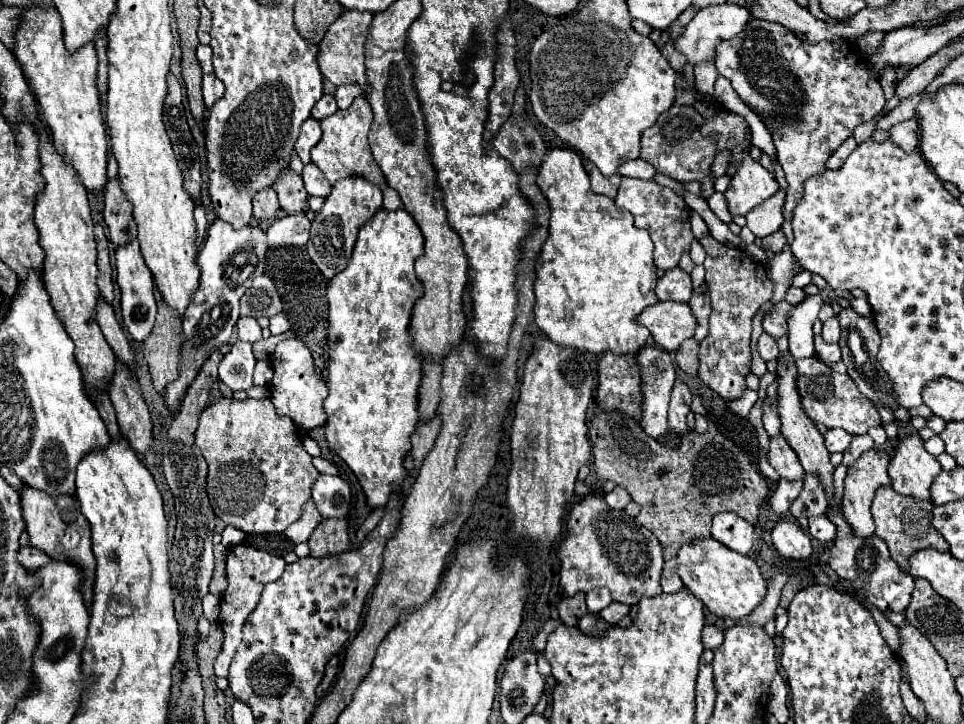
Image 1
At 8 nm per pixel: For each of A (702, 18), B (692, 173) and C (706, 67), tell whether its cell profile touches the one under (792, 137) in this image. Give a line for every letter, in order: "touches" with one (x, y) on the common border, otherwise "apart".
A: touches (729, 38)
B: apart
C: touches (716, 68)

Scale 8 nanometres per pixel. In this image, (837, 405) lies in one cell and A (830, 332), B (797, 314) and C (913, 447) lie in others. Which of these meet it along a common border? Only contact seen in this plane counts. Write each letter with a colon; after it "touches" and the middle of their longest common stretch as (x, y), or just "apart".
A: apart
B: touches (804, 358)
C: apart

